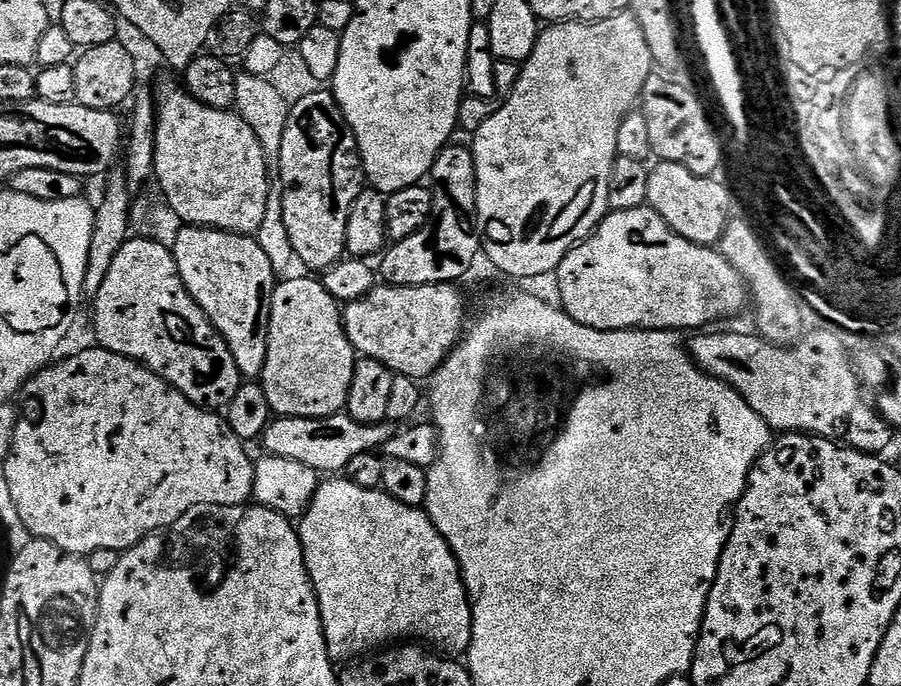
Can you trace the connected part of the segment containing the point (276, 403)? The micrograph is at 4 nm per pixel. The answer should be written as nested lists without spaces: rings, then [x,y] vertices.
[[[311,275],[296,276],[293,280],[281,279],[272,291],[270,318],[268,319],[268,349],[262,387],[269,400],[271,411],[277,417],[305,416],[322,418],[345,411],[350,394],[350,382],[354,378],[354,366],[358,353],[352,347],[344,329],[342,308],[326,291],[323,283]]]

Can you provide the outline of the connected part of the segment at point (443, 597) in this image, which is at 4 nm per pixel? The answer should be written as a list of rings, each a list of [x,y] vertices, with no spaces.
[[[328,478],[318,486],[308,511],[299,517],[298,531],[302,542],[302,550],[304,551],[304,565],[318,598],[320,617],[324,627],[324,641],[328,647],[328,657],[331,660],[334,662],[340,662],[340,660],[352,662],[357,658],[367,657],[369,654],[375,653],[393,642],[433,644],[436,647],[433,649],[439,650],[452,658],[460,658],[467,653],[472,641],[472,611],[468,601],[468,591],[460,573],[460,563],[456,561],[456,556],[450,550],[446,538],[442,538],[442,534],[436,529],[434,522],[428,517],[424,508],[406,506],[402,502],[398,502],[398,498],[390,498],[390,494],[386,494],[380,488],[354,486],[354,482],[350,482],[346,478]]]

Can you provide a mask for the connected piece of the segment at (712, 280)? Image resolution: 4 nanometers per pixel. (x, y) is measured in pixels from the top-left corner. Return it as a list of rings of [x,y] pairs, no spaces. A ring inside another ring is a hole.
[[[653,208],[609,211],[591,236],[571,248],[554,273],[563,311],[582,326],[603,332],[629,330],[704,330],[715,320],[728,320],[750,304],[748,284],[715,247],[682,238]]]

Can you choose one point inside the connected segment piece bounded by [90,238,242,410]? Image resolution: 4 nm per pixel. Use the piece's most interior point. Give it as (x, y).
(142, 311)

